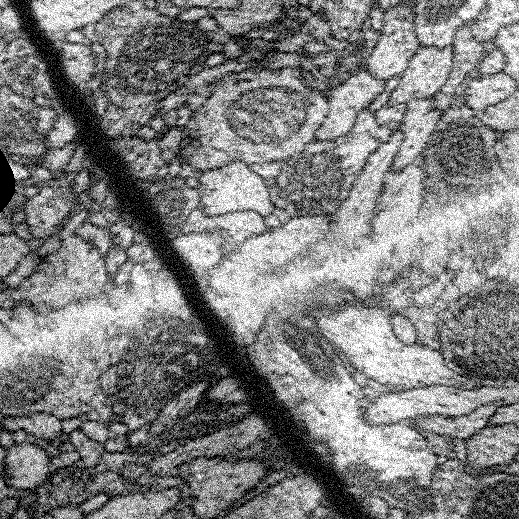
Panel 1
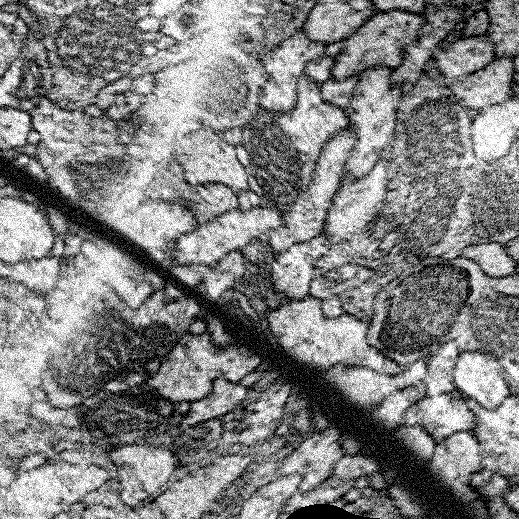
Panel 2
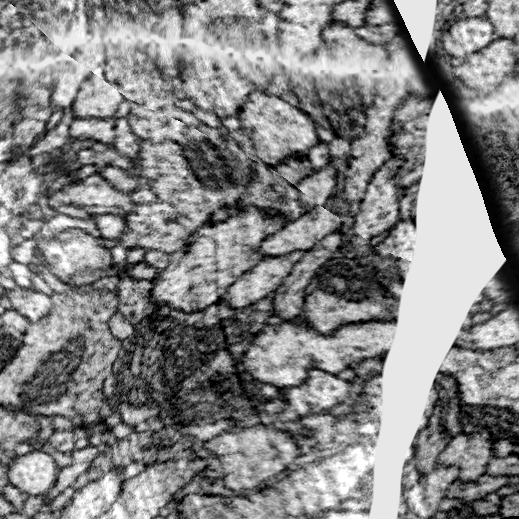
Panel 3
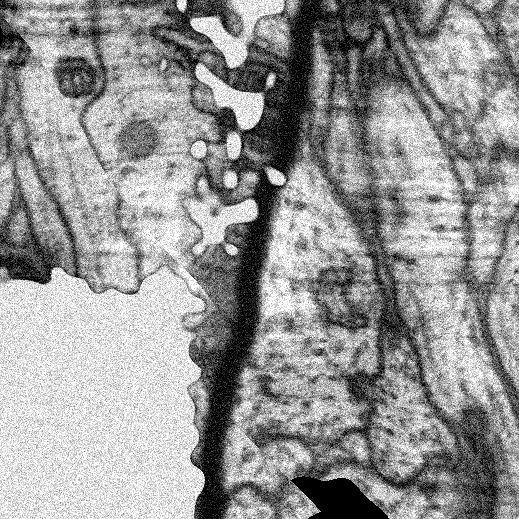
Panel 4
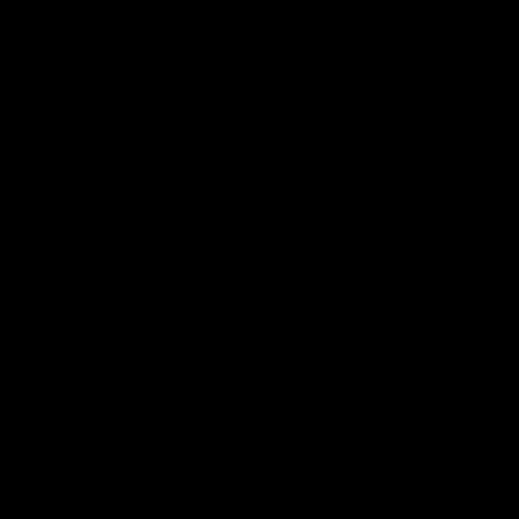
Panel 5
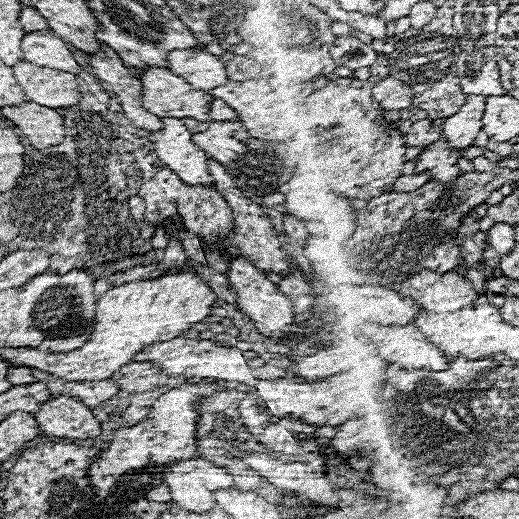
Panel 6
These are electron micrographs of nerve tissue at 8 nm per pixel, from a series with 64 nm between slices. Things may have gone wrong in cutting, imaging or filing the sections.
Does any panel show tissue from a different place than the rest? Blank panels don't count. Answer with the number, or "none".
4

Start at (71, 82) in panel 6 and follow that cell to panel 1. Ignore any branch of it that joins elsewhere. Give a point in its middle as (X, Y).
(518, 113)

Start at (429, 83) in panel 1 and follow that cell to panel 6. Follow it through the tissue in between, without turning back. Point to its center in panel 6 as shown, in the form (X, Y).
(172, 99)

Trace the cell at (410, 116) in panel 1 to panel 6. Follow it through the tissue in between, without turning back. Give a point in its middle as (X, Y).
(174, 150)

